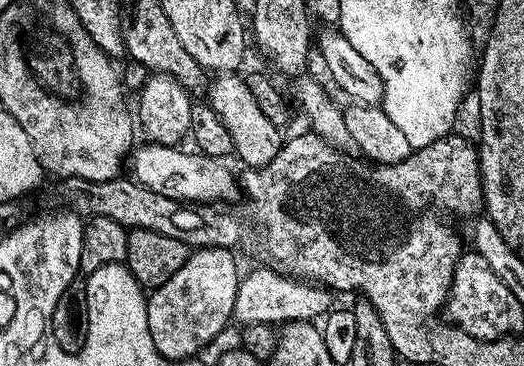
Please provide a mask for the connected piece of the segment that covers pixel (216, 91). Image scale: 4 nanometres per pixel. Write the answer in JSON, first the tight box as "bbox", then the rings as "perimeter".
{"bbox":[207,74,283,169],"perimeter":[[[217,74],[212,77],[208,85],[207,102],[223,118],[223,126],[231,133],[231,142],[236,159],[245,163],[246,169],[262,168],[279,154],[283,143],[283,132],[280,127],[271,124],[271,119],[262,113],[262,108],[255,102],[254,95],[247,88],[244,75],[241,74]]]}

